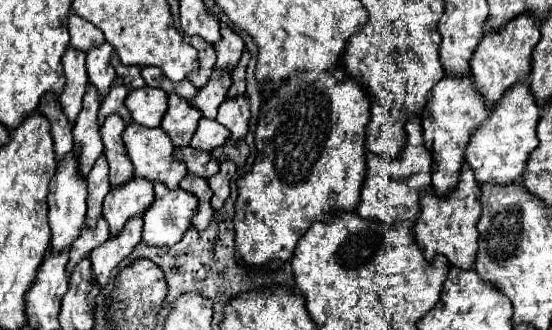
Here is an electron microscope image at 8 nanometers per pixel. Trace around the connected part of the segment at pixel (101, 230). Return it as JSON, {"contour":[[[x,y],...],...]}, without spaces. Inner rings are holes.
{"contour":[[[100,216],[96,222],[96,228],[88,228],[82,226],[78,238],[72,242],[70,246],[70,262],[68,262],[68,274],[72,272],[72,268],[80,262],[80,258],[86,258],[94,248],[98,248],[100,244],[104,244],[110,238],[110,230],[108,230],[108,222]]]}

